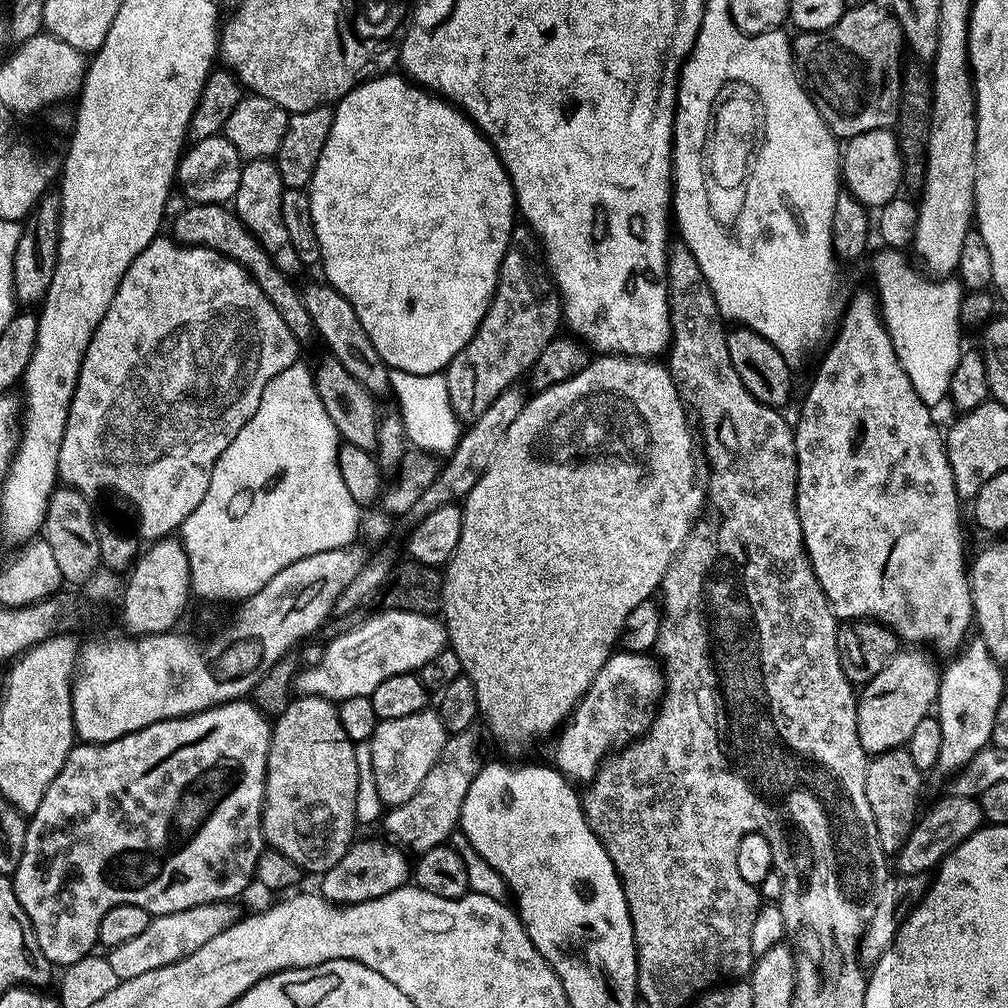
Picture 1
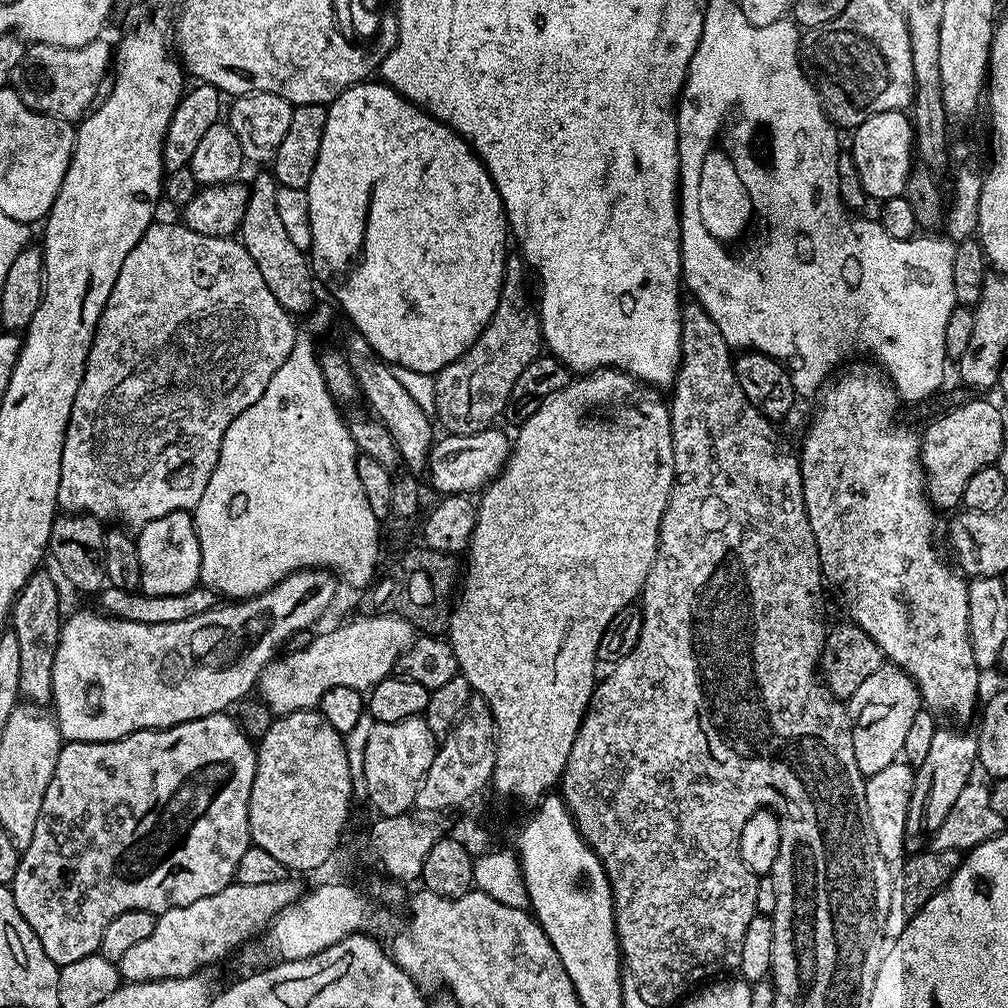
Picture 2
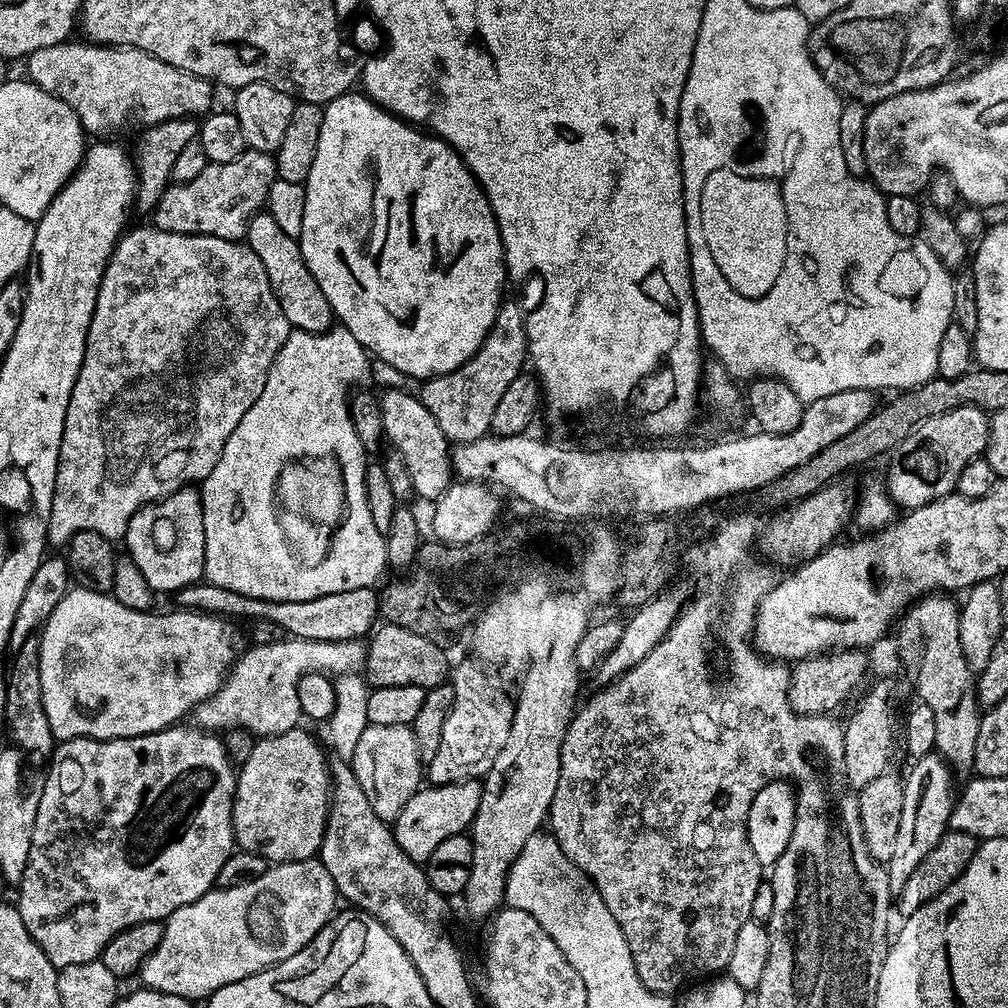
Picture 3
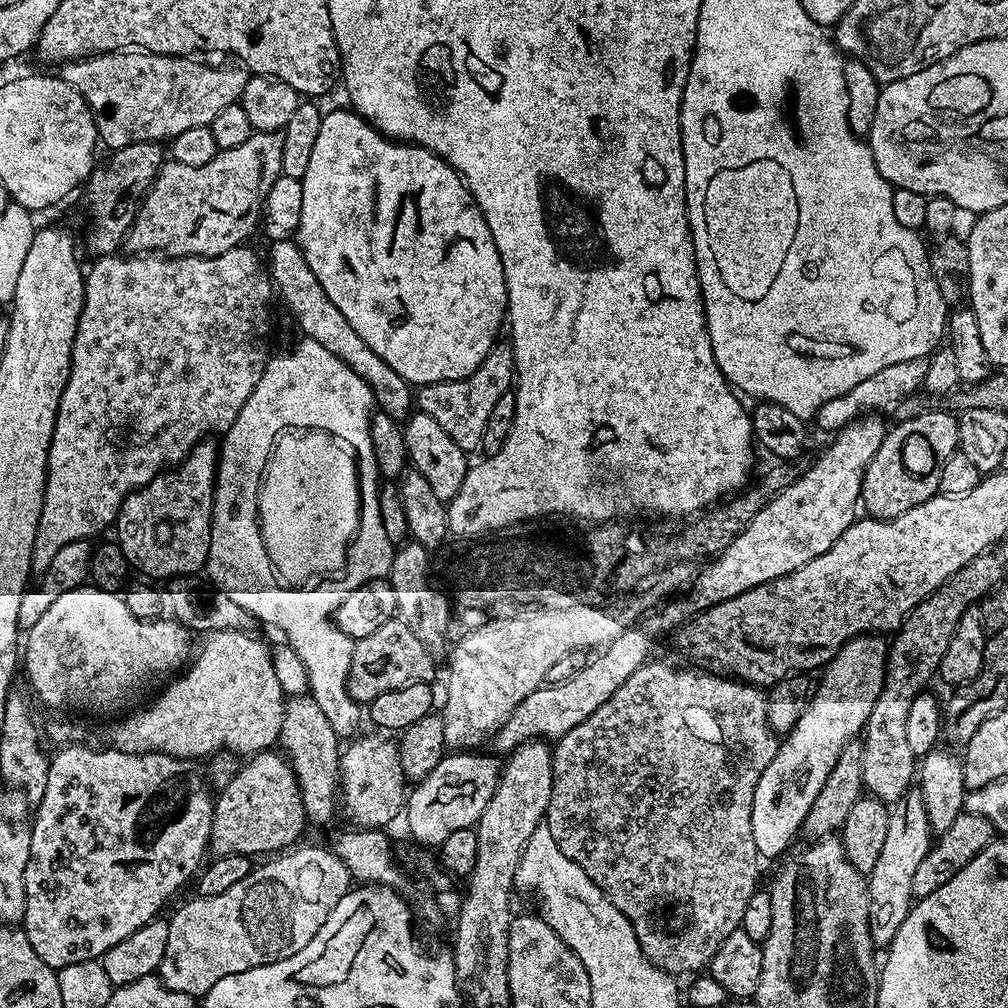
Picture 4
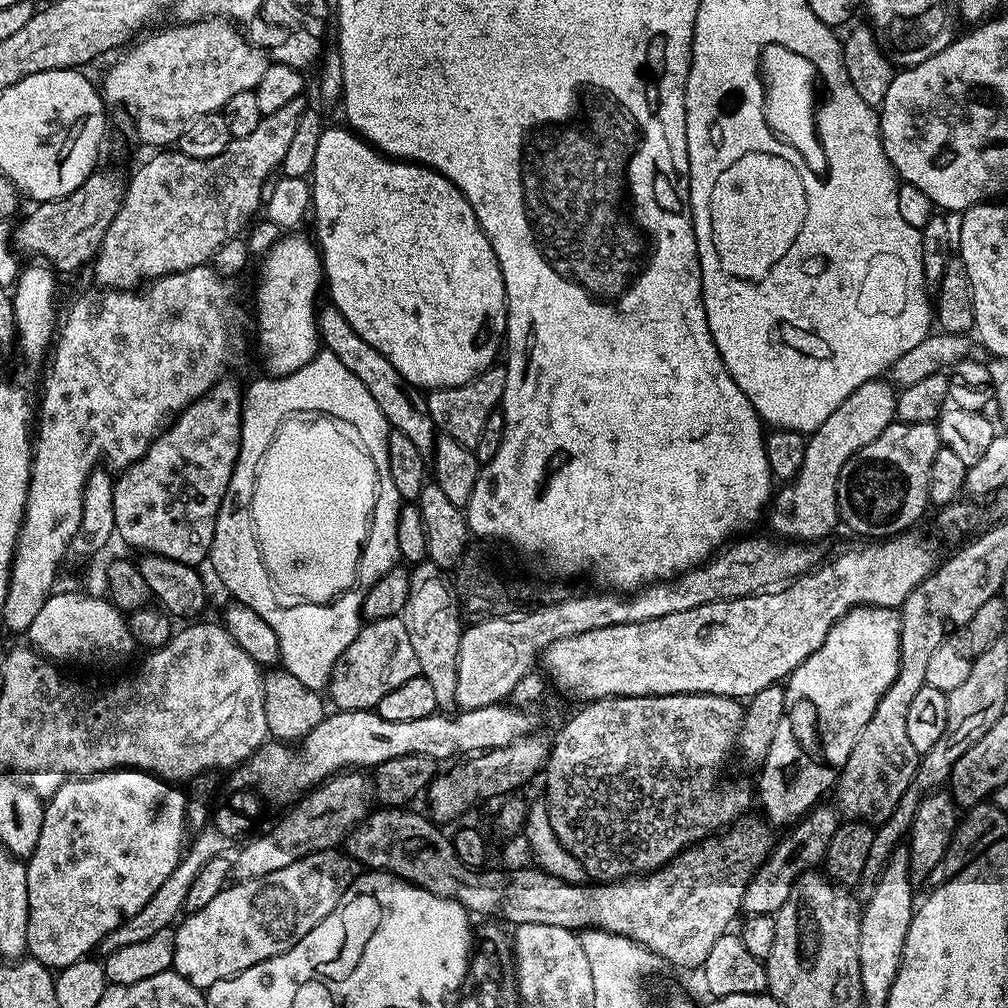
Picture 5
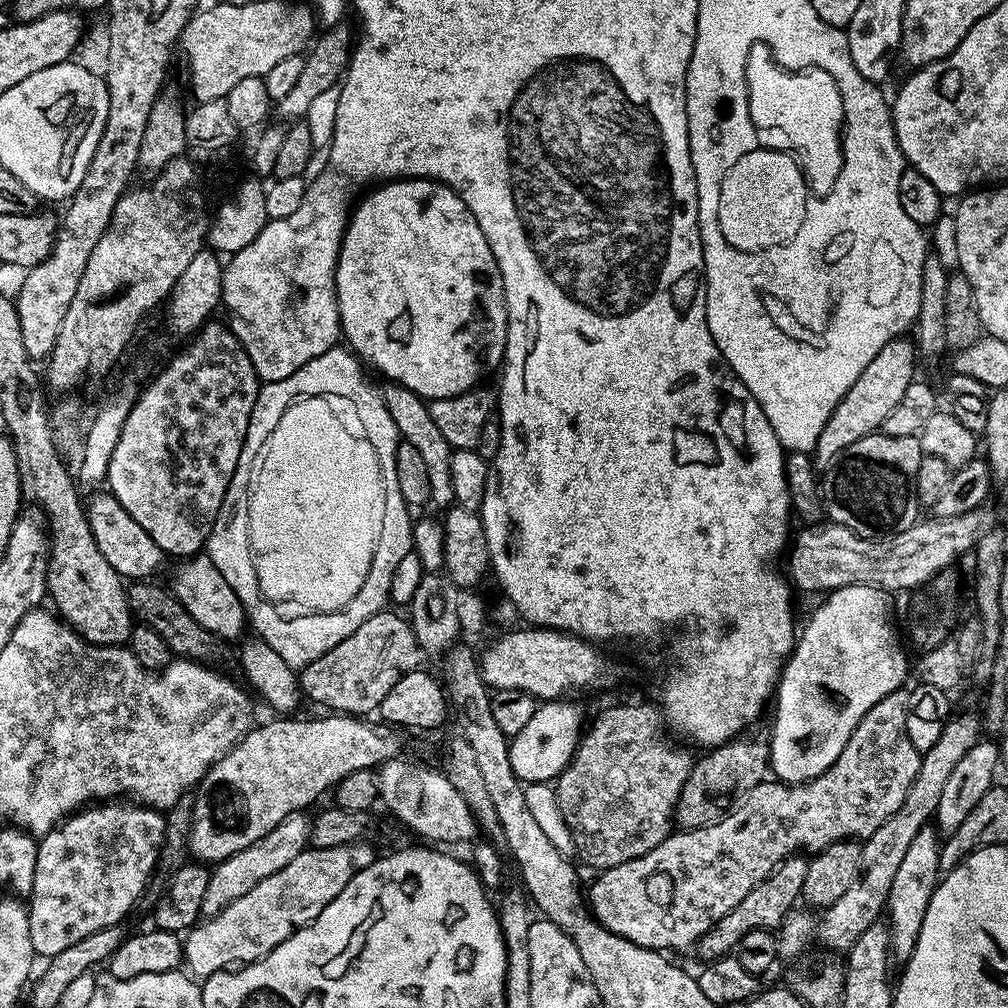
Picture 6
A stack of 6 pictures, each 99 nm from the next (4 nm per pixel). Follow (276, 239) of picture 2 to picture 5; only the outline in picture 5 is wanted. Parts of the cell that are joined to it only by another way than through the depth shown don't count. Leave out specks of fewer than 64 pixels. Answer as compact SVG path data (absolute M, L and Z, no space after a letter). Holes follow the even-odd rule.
M331 302L325 304L325 308L323 305L316 314L321 345L332 352L334 358L338 358L338 362L342 362L342 366L346 366L346 370L350 370L350 374L354 374L358 382L366 386L366 390L370 390L370 398L378 402L378 410L382 410L389 425L395 431L406 434L406 438L410 438L410 442L418 446L418 450L425 458L431 457L432 449L436 446L438 429L428 413L427 395L415 384L402 378L402 374L398 374L398 370L394 370L394 366L390 366L390 362L382 358L382 354L374 350L374 346L370 346L370 342L363 340L354 330L354 326L346 322L342 310L338 310Z

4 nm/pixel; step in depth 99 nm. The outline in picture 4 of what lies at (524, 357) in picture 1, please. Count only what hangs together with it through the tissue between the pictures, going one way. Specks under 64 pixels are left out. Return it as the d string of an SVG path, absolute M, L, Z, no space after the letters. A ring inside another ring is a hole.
M498 342L486 354L482 366L474 370L461 380L447 380L437 384L422 384L415 389L414 404L419 411L430 414L462 450L472 454L479 449L482 442L482 430L486 430L486 421L490 418L498 398L506 394L513 387L514 377L516 375L516 363L511 347L507 343Z

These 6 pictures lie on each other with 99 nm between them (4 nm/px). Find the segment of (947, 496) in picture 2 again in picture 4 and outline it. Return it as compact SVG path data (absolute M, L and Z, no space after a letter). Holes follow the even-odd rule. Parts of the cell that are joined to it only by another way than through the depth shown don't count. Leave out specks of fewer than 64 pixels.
M929 410L889 427L862 478L860 504L871 519L893 520L940 492L942 469L960 446L957 417L951 411L943 411Z

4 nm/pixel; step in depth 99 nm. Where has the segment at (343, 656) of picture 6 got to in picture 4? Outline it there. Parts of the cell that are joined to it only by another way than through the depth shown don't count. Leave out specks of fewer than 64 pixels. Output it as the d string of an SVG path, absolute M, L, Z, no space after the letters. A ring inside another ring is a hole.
M393 618L374 630L366 638L355 641L350 658L350 674L348 675L348 693L361 706L371 704L378 694L386 694L386 690L398 690L407 684L427 684L435 681L436 664L432 653L418 640L417 635L401 618Z

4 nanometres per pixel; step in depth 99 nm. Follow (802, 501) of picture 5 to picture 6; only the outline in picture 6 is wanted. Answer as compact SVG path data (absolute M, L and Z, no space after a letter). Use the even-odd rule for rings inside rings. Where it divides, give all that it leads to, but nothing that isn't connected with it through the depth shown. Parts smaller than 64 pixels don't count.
M897 338L886 342L878 354L874 354L871 362L866 362L866 370L858 374L858 382L846 390L846 394L832 411L832 416L822 426L822 434L818 434L818 442L814 449L814 463L817 469L827 469L836 457L842 455L846 446L858 442L858 438L871 436L873 432L883 429L886 414L902 402L902 394L906 394L906 386L917 379L916 360L918 361L918 348L911 339Z

